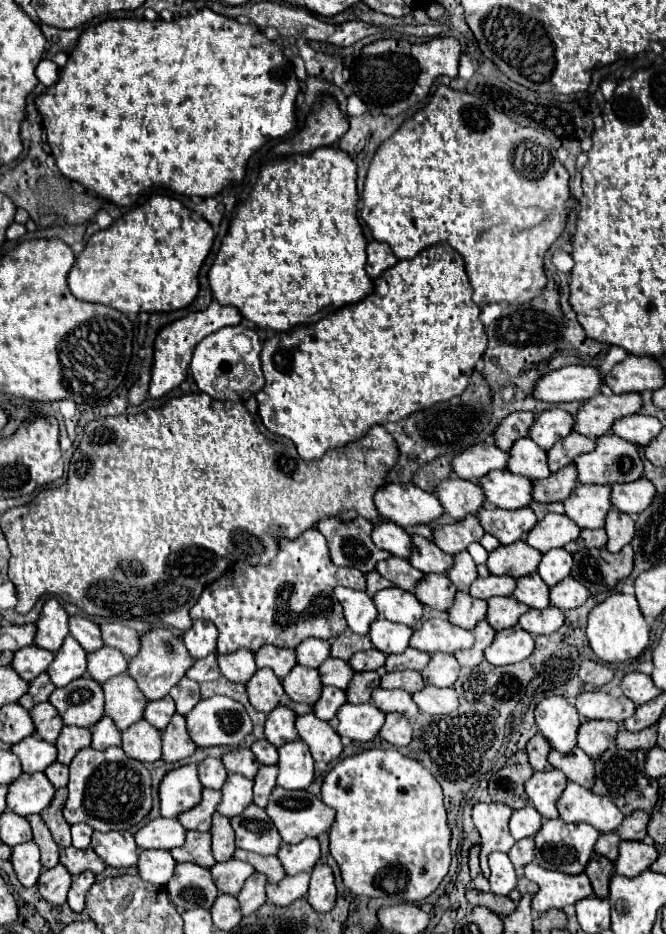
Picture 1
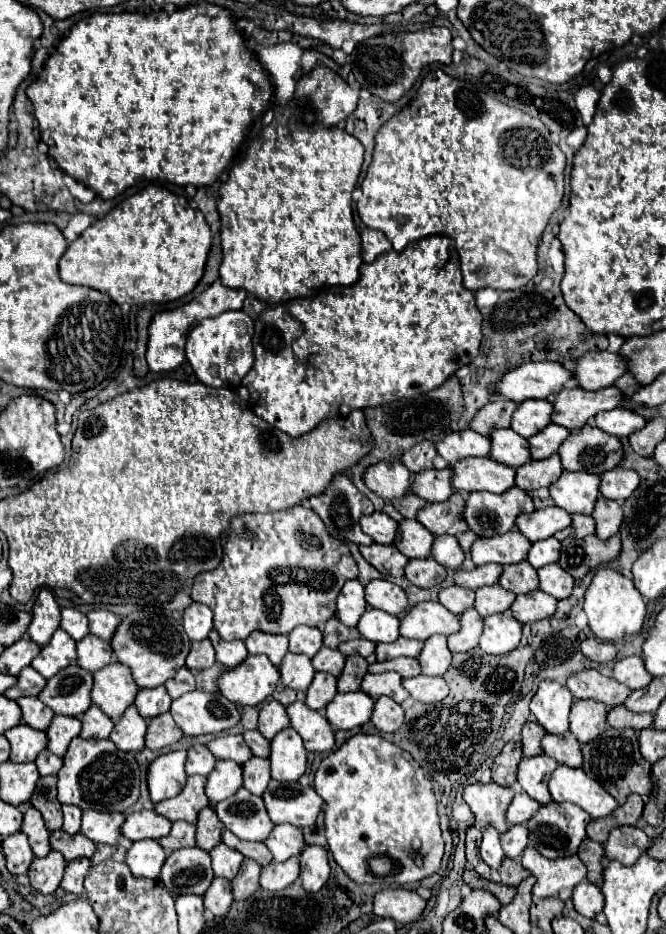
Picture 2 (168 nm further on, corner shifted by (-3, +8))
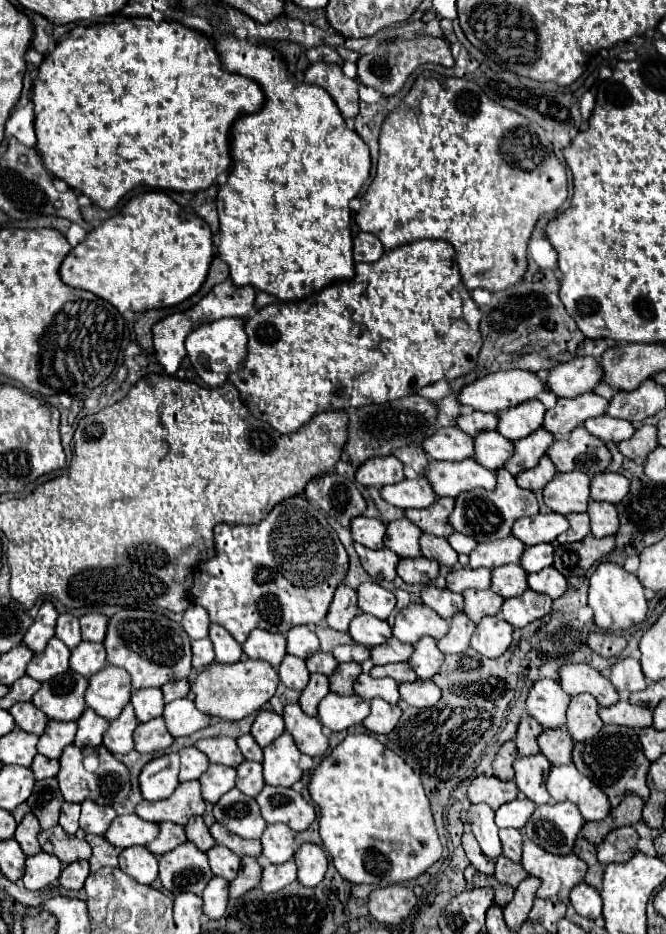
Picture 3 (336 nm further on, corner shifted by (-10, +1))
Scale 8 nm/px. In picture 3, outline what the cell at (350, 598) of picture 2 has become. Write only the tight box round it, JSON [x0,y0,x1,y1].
[326,585,358,631]

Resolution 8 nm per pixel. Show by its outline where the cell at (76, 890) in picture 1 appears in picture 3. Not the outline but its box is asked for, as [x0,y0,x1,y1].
[58,859,90,891]

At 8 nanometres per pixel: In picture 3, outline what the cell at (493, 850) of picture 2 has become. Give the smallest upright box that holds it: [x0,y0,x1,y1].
[460,803,502,859]

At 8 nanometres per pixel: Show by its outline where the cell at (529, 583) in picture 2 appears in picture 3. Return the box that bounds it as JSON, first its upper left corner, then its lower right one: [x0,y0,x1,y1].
[492,565,526,597]

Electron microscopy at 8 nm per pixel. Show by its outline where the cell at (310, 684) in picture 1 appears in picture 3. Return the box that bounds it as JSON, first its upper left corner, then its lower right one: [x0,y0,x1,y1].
[278,655,310,691]

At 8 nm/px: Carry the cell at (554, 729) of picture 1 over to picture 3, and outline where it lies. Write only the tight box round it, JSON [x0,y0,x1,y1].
[526,679,570,727]

